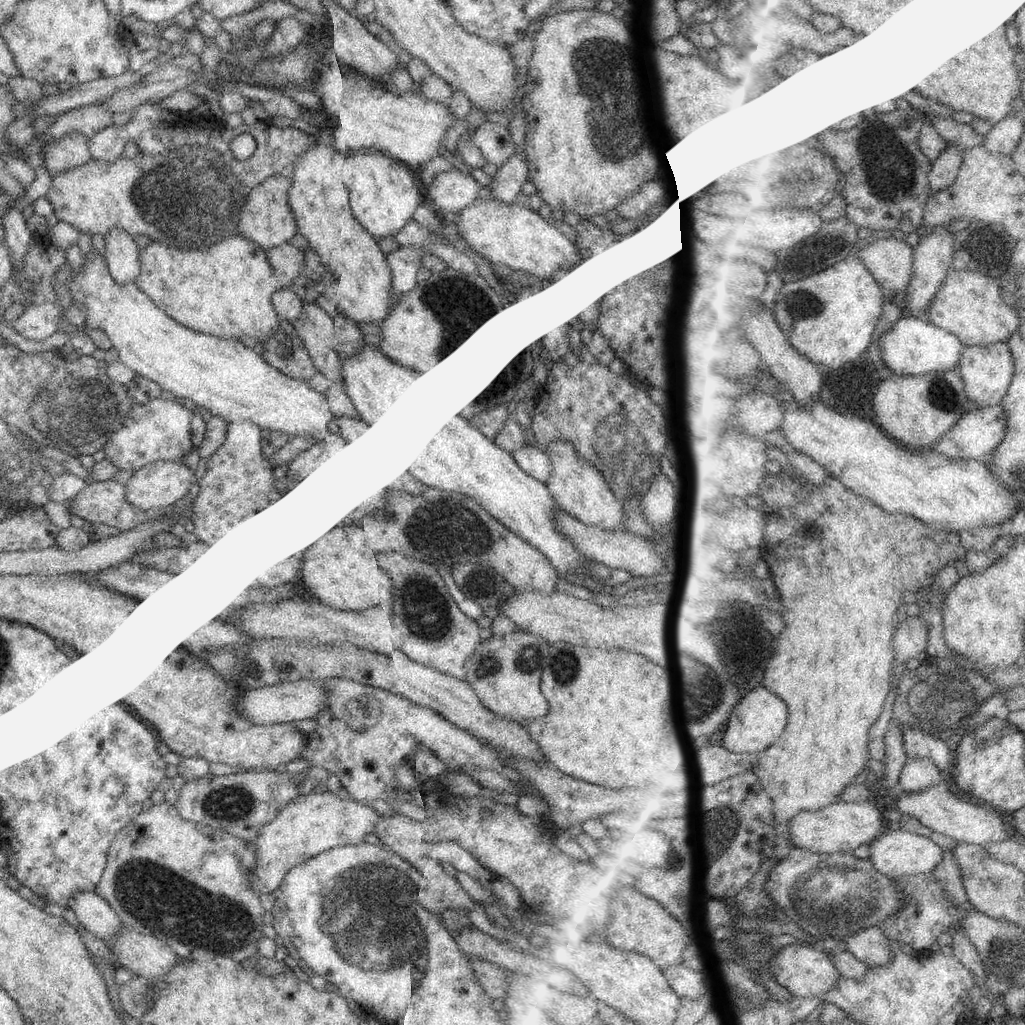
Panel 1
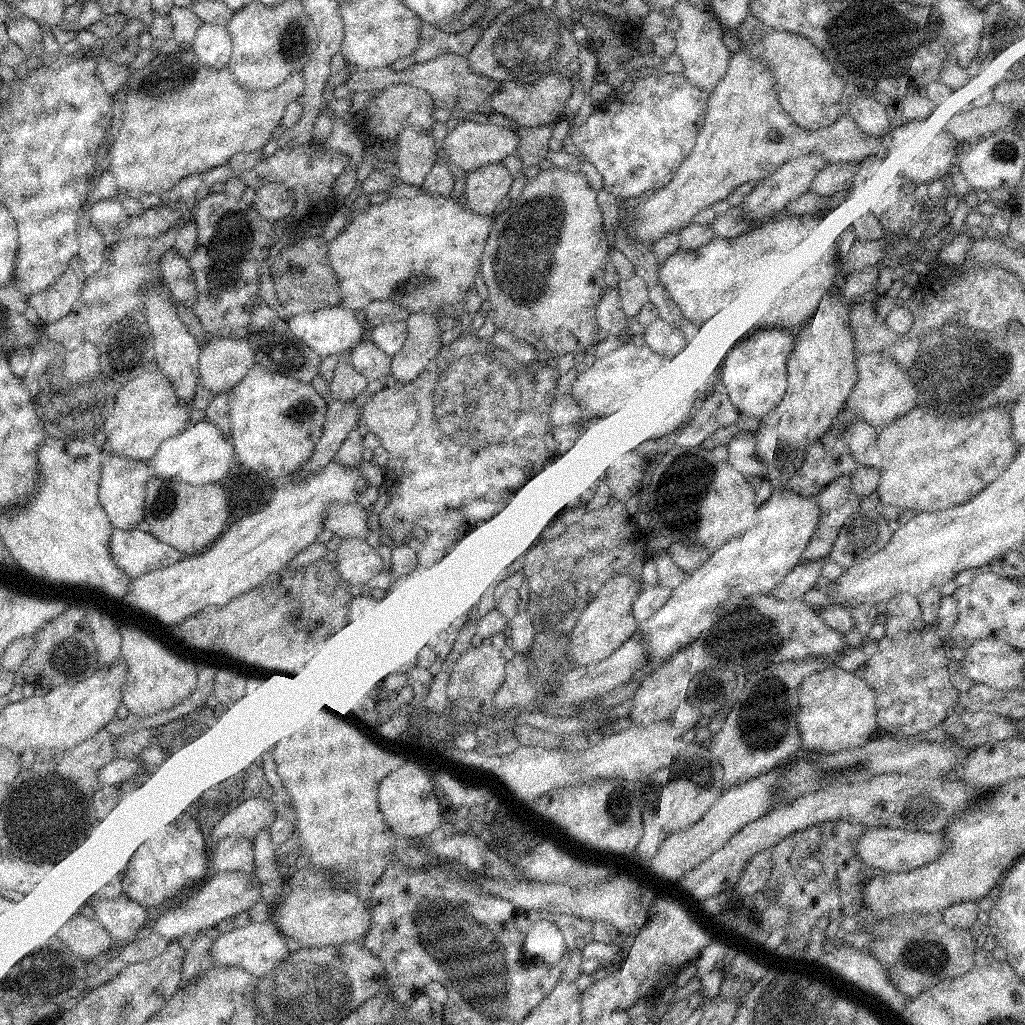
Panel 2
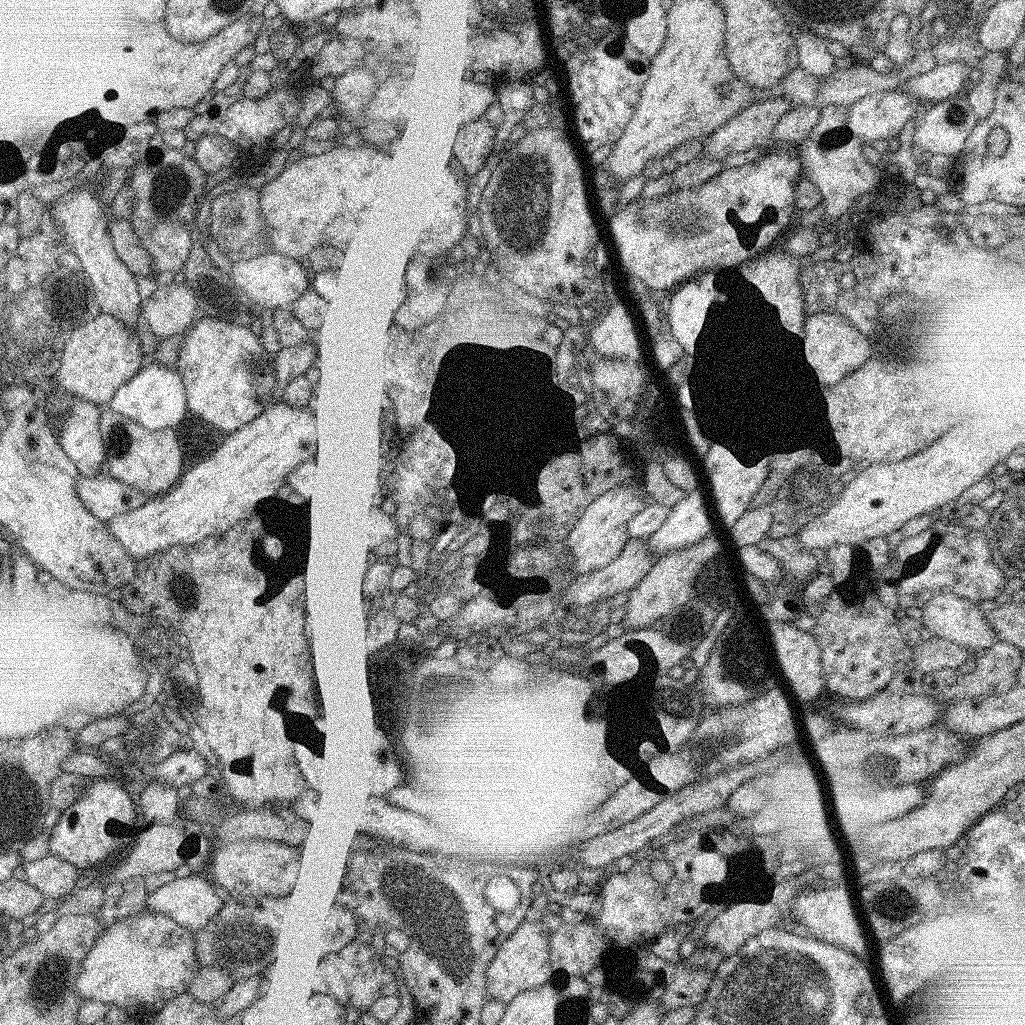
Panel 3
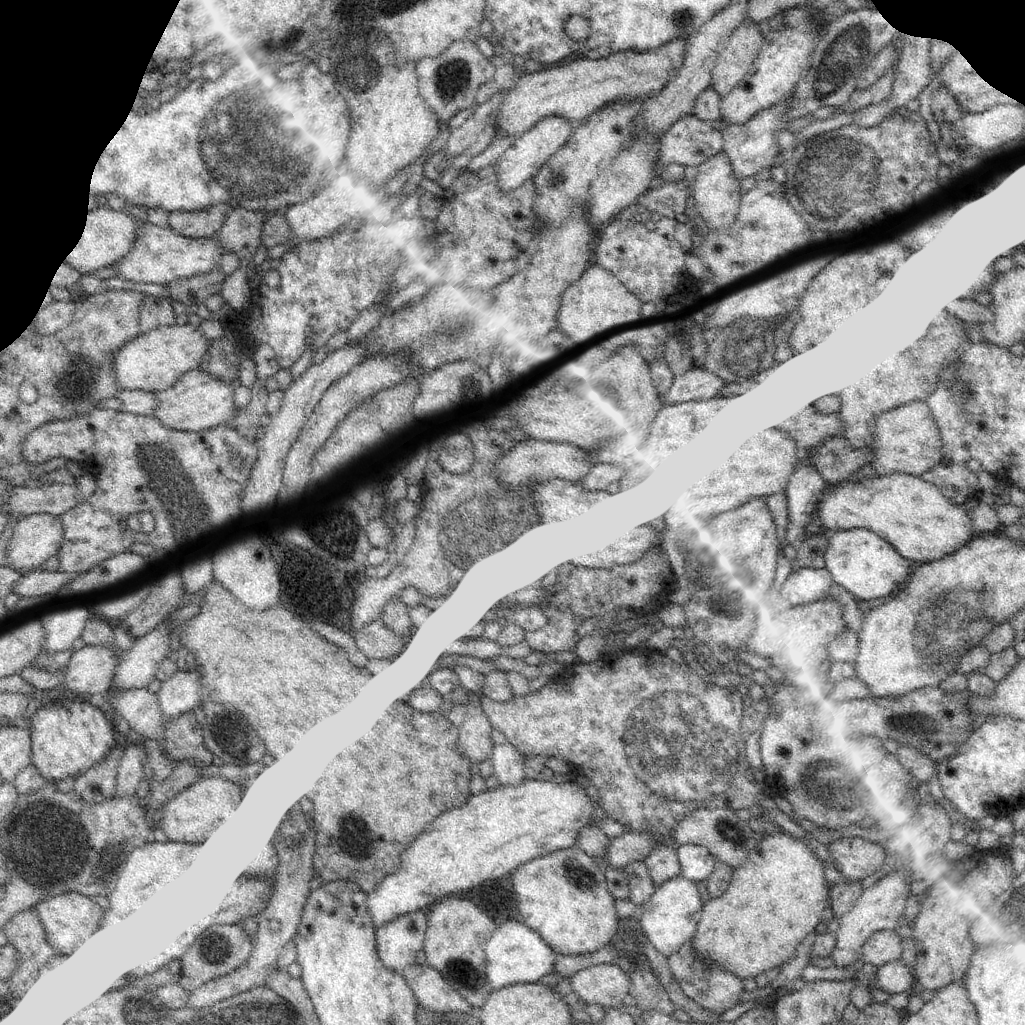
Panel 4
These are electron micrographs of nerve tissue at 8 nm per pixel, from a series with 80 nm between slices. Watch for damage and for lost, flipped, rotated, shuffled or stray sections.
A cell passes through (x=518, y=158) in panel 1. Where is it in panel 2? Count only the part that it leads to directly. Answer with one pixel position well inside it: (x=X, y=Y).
(x=611, y=319)

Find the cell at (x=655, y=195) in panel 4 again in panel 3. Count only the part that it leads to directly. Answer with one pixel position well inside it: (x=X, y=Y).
(x=935, y=655)

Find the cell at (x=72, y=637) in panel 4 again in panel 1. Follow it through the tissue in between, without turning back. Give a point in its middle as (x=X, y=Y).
(x=897, y=853)

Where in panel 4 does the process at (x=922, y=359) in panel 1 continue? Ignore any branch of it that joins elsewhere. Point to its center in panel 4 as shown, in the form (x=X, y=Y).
(x=516, y=952)

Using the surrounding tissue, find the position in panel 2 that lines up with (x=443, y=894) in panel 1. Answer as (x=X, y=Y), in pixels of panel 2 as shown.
(x=741, y=969)

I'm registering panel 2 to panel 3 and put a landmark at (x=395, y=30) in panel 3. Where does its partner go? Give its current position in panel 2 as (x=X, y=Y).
(x=456, y=82)

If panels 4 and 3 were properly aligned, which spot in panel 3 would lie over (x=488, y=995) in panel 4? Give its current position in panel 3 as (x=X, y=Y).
(x=113, y=399)

